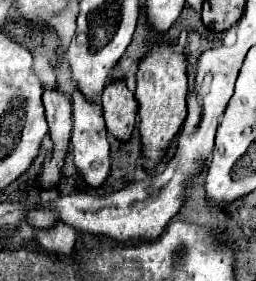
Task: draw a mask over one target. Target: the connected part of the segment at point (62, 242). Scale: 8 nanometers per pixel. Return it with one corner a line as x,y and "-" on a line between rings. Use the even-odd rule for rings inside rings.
57,224
51,230
35,230
35,236
37,236
37,240
45,252
71,256
75,250
77,236
75,236
75,230
71,230
69,226

